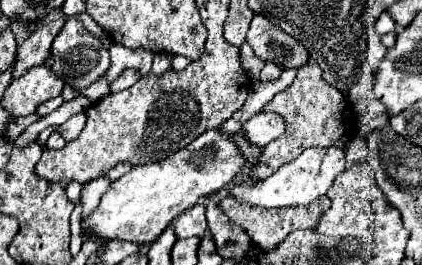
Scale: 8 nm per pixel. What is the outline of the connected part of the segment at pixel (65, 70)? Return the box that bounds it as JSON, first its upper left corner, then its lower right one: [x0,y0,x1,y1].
[51,18,109,92]

